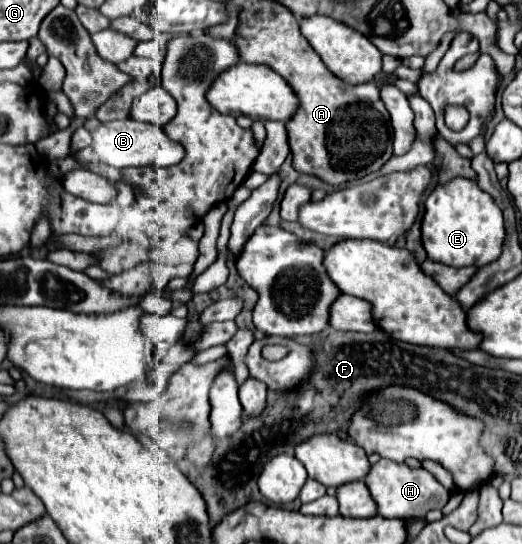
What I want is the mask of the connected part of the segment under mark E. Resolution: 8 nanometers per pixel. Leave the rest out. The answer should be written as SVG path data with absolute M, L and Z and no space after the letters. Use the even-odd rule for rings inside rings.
M458 177L446 185L438 185L428 195L422 221L422 243L428 259L450 267L484 267L500 257L504 237L506 231L500 207L494 203L492 195L478 187L476 181Z

